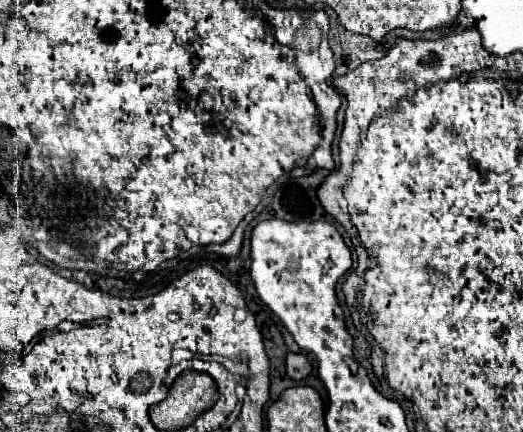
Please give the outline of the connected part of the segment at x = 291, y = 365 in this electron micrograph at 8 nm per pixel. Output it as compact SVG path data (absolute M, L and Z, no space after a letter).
M288 354L286 356L286 372L292 380L300 382L302 378L306 378L310 374L312 366L308 364L308 360L302 354Z

